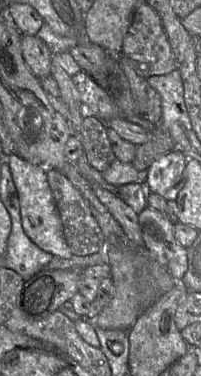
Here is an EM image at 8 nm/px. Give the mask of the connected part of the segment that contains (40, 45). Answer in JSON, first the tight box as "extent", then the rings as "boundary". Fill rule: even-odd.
{"extent":[21,34,54,78],"boundary":[[[22,34],[21,51],[28,68],[37,78],[51,76],[54,54],[38,36]]]}

